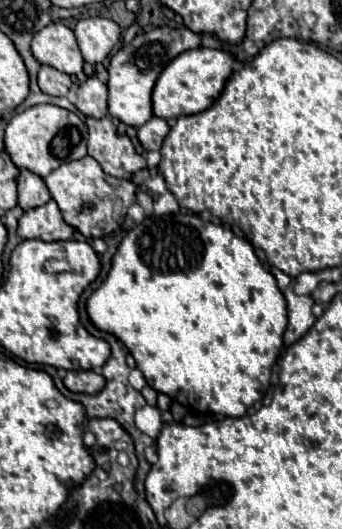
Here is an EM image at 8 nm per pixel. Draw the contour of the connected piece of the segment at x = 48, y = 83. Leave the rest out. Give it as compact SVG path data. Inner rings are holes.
M42 66L38 72L38 86L50 96L66 96L72 88L72 78L52 66Z

